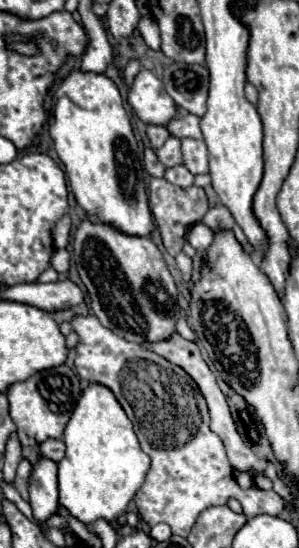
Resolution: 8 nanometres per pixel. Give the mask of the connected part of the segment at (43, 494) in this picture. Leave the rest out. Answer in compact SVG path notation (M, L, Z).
M40 459L34 475L32 475L32 483L30 483L30 507L32 507L32 515L34 521L42 527L58 509L58 485L56 485L56 469L58 465L54 461L48 459Z

